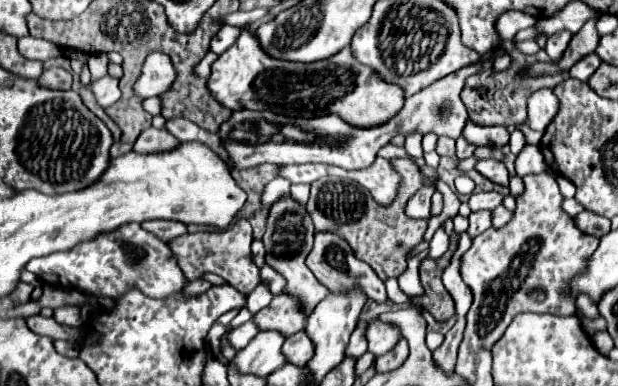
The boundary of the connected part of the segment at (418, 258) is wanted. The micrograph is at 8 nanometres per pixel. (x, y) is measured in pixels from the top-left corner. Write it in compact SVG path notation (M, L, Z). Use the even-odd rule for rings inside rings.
M429 249L417 254L407 261L407 269L397 278L398 284L403 292L414 295L421 295L424 292L419 277L419 267L423 259L428 256Z

